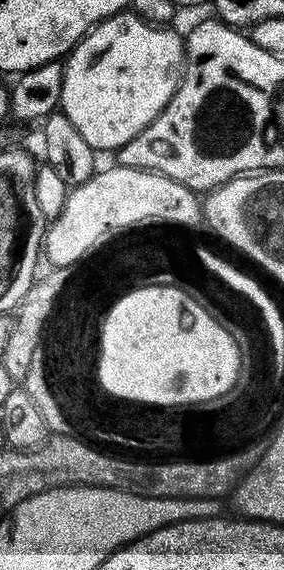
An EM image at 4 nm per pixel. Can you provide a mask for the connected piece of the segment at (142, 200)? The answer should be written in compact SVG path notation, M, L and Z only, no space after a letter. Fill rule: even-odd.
M112 164L108 170L100 169L87 182L68 193L62 213L50 223L46 233L46 257L51 257L52 267L74 267L75 262L90 259L94 250L102 246L104 249L113 235L119 232L119 226L130 225L130 222L148 216L195 222L199 217L196 209L199 201L200 195L196 191L169 176L158 174L156 170L138 170Z

